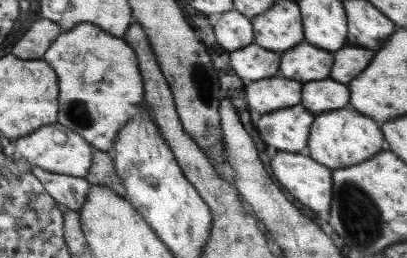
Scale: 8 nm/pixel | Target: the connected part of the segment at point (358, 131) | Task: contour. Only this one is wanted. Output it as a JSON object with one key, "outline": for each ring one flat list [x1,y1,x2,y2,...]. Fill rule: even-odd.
{"outline":[[331,111,325,115,317,115,317,123,313,123,313,139,308,141,313,147,313,159,317,163,325,163,325,167,343,169,351,165,359,165,379,151,383,151,383,133,375,121,363,117,357,111]]}

